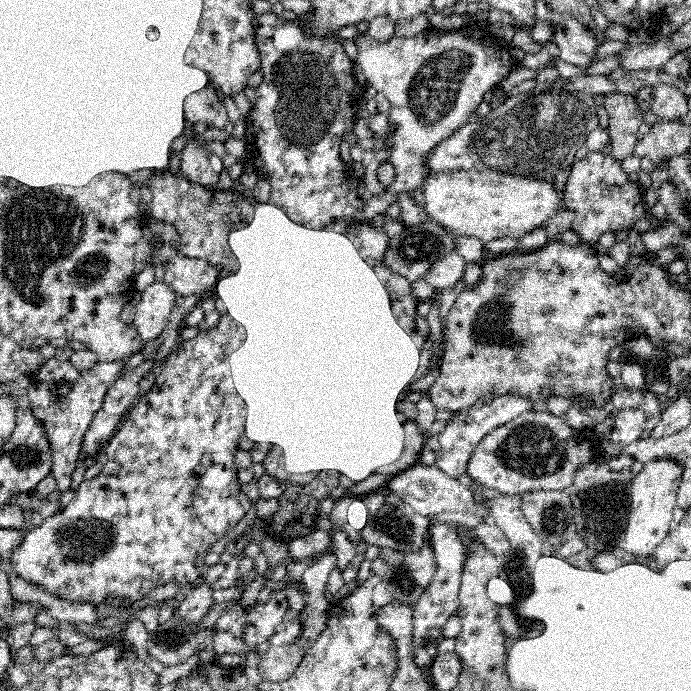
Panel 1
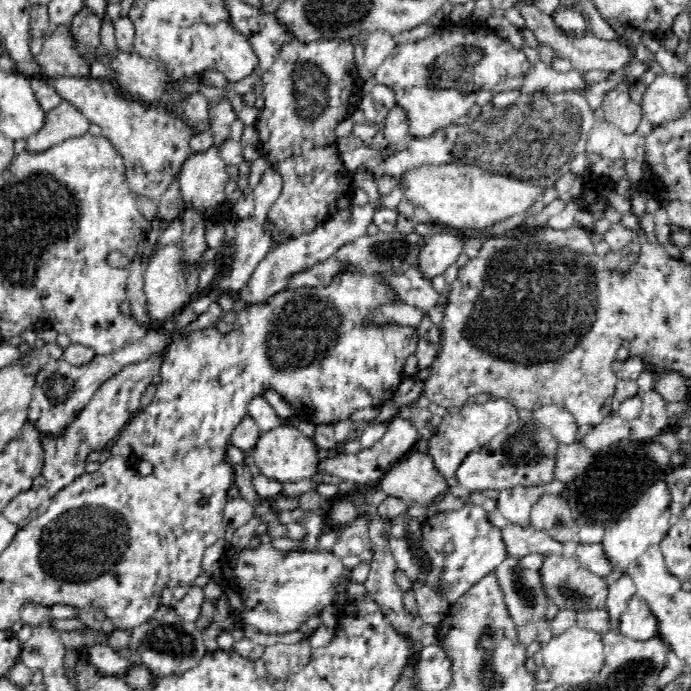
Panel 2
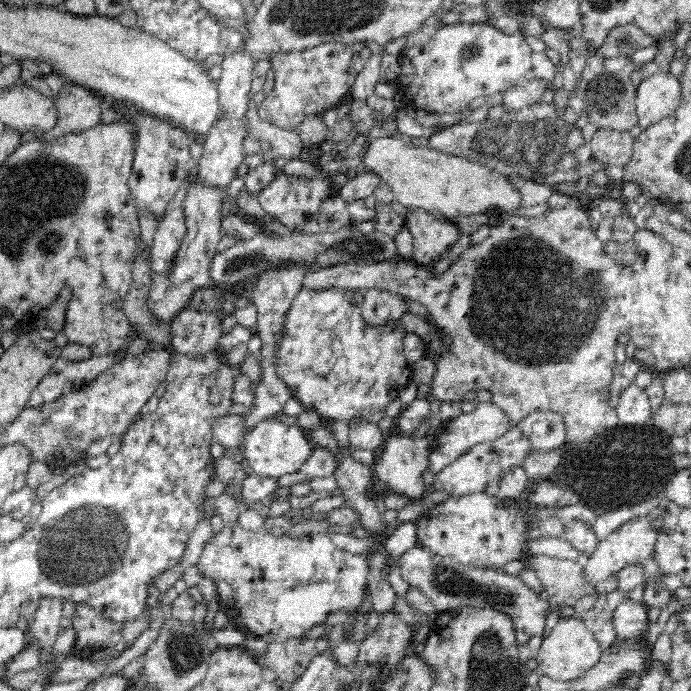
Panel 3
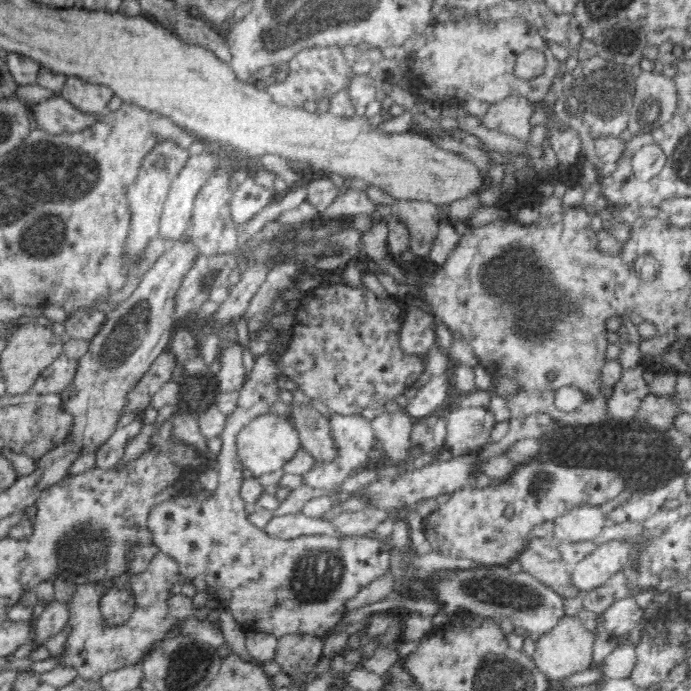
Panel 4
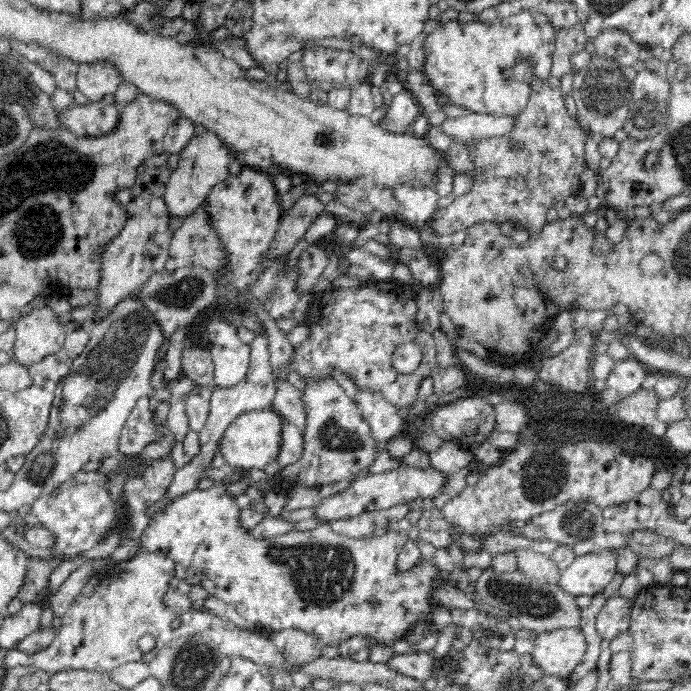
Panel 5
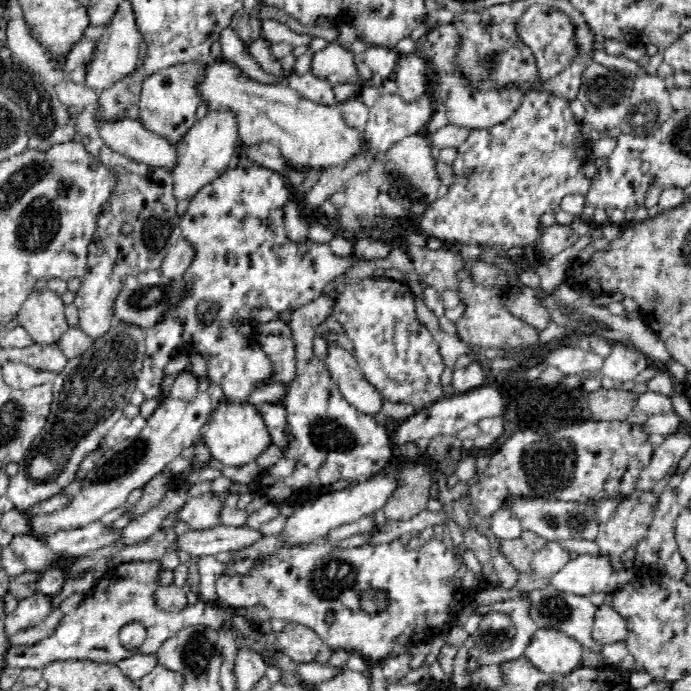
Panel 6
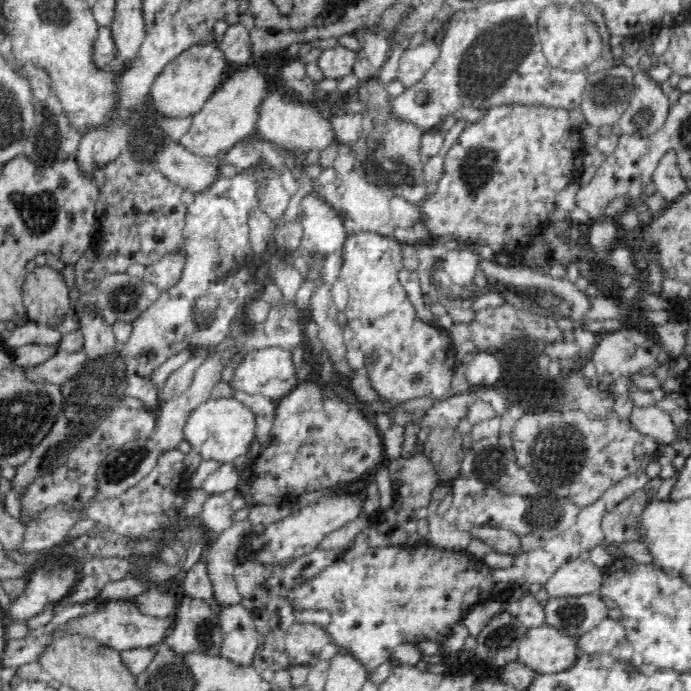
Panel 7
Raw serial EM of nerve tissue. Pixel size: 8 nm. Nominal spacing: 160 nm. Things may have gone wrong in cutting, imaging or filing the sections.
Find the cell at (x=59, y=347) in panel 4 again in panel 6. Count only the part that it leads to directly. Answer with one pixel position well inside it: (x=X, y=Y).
(x=42, y=315)

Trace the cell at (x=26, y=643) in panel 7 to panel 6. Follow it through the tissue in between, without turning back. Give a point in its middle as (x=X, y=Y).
(x=125, y=594)

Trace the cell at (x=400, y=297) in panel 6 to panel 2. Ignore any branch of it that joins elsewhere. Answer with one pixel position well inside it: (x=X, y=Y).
(x=111, y=542)

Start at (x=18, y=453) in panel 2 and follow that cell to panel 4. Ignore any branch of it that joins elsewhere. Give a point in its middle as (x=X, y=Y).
(x=0, y=475)

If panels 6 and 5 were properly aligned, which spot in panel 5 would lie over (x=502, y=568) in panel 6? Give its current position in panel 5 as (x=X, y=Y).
(x=502, y=568)

